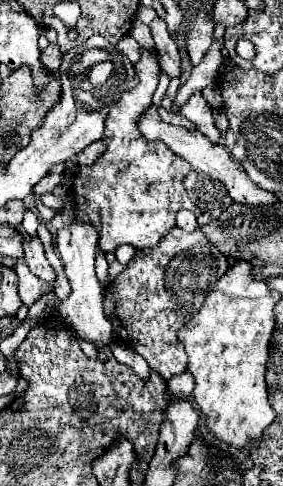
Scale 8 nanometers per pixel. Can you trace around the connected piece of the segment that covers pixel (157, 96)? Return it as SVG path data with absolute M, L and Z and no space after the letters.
M162 71L162 75L160 75L160 83L158 83L158 87L156 87L156 93L154 93L154 103L156 103L156 107L160 107L160 105L162 105L162 99L166 97L168 83L170 83L170 79L168 79L168 77L166 77L166 73Z

